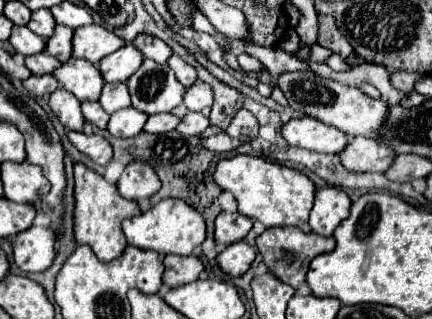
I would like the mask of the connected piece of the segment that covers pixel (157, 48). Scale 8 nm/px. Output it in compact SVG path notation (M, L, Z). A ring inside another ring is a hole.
M147 33L137 35L133 39L133 45L143 53L143 57L153 59L157 63L165 63L173 55L173 51L171 51L169 45L165 45L161 39L157 39L153 35L147 35Z

